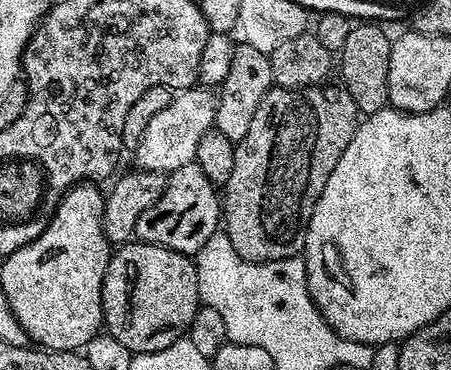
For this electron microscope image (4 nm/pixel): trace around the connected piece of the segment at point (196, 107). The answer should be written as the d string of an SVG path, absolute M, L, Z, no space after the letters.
M201 85L186 88L171 98L167 108L156 113L152 121L148 121L148 129L144 129L144 137L140 137L132 155L138 158L137 166L144 171L169 173L184 165L195 162L196 145L200 145L200 137L214 127L214 118L219 100L213 90Z

